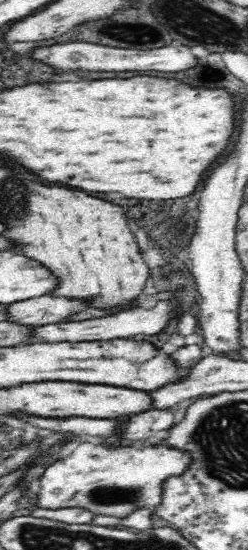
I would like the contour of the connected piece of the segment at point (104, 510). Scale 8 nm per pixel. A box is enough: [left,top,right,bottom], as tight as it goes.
[31,439,190,517]

